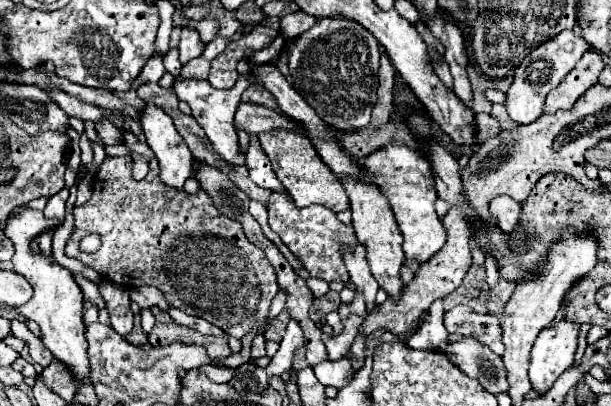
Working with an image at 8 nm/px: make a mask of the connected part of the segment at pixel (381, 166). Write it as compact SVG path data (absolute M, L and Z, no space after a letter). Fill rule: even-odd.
M388 144L382 150L372 152L364 160L364 166L368 168L368 172L376 174L376 184L390 200L390 207L395 211L396 221L404 236L406 258L416 260L420 264L430 260L446 244L444 226L434 210L434 202L438 196L434 188L430 162L424 156L420 156L418 150L412 150L404 144Z

